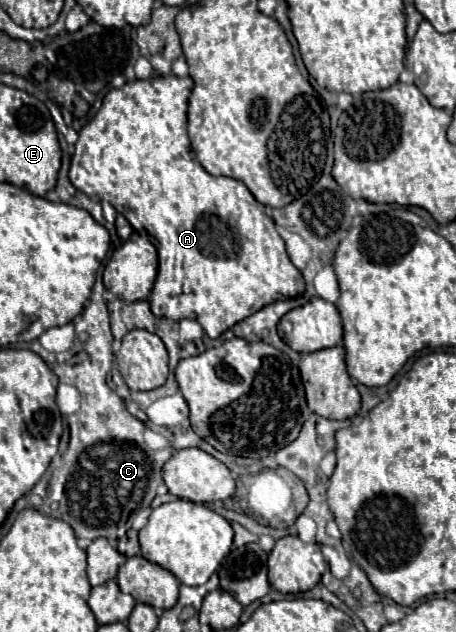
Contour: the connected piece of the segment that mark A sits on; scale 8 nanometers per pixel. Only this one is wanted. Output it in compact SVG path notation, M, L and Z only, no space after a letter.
M152 76L150 80L134 80L134 82L128 82L128 84L124 84L122 88L116 88L116 90L110 90L106 96L104 96L104 100L102 100L102 108L96 112L96 116L92 118L92 122L88 122L78 132L78 142L76 142L76 152L74 152L74 156L72 156L72 164L70 164L70 182L80 190L80 192L84 192L86 196L90 196L90 198L98 198L98 200L106 200L106 202L110 202L122 216L126 216L126 220L132 224L132 228L136 230L136 232L146 232L148 236L152 236L152 240L154 240L154 244L156 244L156 250L158 250L158 258L160 258L160 266L158 266L158 278L156 278L156 282L154 282L154 288L152 288L152 296L150 296L150 308L152 308L152 312L154 312L154 316L160 316L160 312L162 312L162 316L164 318L172 318L172 320L182 320L182 318L192 318L192 320L196 320L196 322L200 322L200 326L204 328L204 332L210 336L210 338L218 338L226 328L232 328L236 322L240 322L240 320L244 320L246 316L250 316L250 314L254 314L256 310L260 310L260 308L264 308L266 304L272 304L272 302L276 302L276 300L288 300L288 298L294 298L294 296L298 296L298 294L302 294L304 292L304 280L302 280L303 271L306 271L306 266L304 266L304 270L298 270L292 262L290 262L290 258L288 258L288 252L286 254L286 242L284 248L284 236L282 236L282 232L290 232L290 230L286 230L284 226L278 226L276 222L274 222L272 218L272 210L274 208L266 206L265 214L264 214L264 206L250 194L250 190L242 184L242 182L238 182L236 178L228 178L228 176L218 176L218 178L214 178L214 176L210 176L210 174L206 174L204 172L204 168L196 162L196 158L194 158L194 152L192 152L192 148L190 148L190 140L188 140L188 134L186 134L186 108L188 108L188 96L190 96L190 90L192 90L192 86L194 86L194 82L192 82L192 78L176 78L176 76Z

